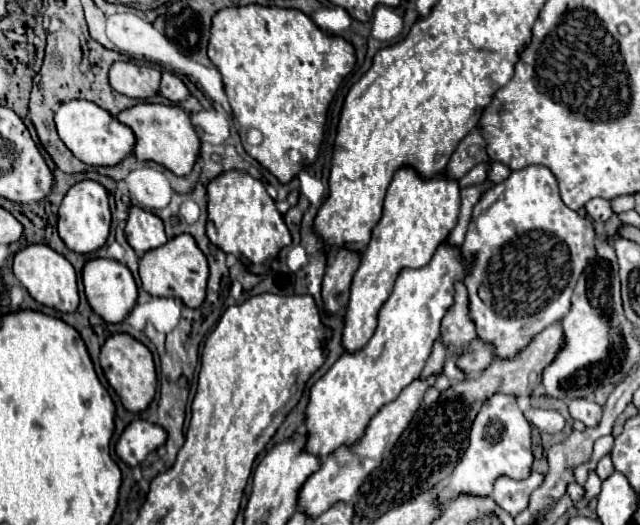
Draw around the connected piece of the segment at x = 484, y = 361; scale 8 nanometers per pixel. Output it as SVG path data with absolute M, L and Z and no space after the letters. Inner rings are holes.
M479 343L471 353L465 353L457 359L457 365L467 375L479 375L483 369L487 369L493 361L493 347L491 343Z

